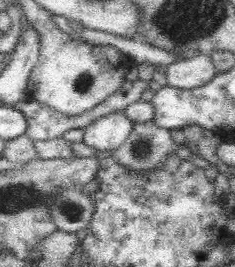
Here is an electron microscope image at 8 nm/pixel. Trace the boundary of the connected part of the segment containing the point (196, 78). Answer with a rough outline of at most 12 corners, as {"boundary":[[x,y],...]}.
{"boundary":[[209,54],[171,62],[167,85],[193,89],[219,74]]}

